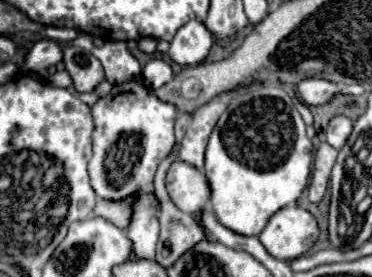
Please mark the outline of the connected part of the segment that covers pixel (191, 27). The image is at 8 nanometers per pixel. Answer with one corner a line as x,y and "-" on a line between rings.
190,19
174,35
168,55
180,65
196,65
202,63
202,59
206,59
212,43
214,37
210,29
202,21

